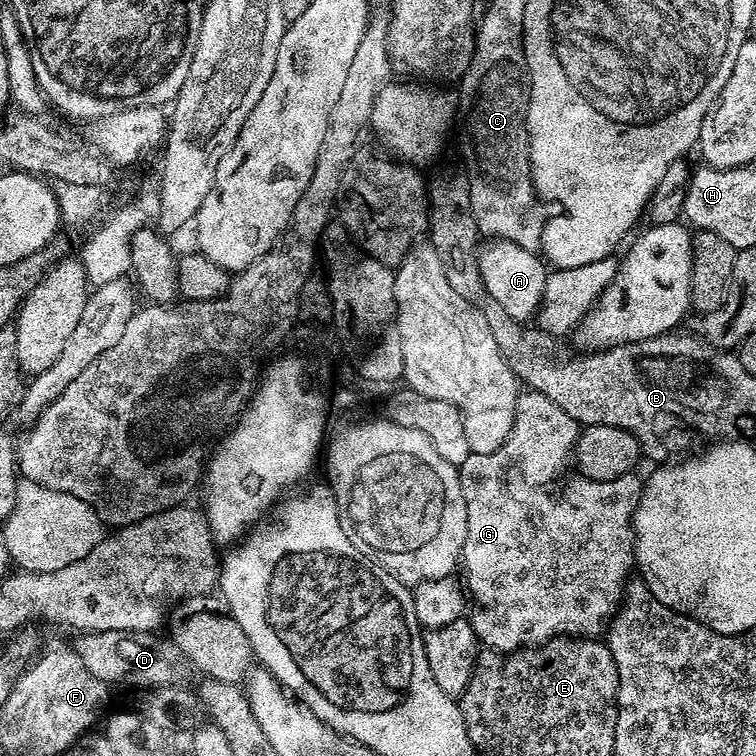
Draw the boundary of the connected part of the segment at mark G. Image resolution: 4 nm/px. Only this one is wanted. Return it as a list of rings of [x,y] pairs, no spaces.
[[[524,390],[516,397],[516,417],[514,426],[502,442],[498,450],[490,454],[471,453],[466,462],[462,462],[460,469],[460,481],[462,482],[462,494],[466,498],[466,542],[462,557],[462,572],[468,575],[467,591],[476,599],[476,609],[470,612],[470,623],[477,641],[485,649],[507,654],[517,649],[519,644],[527,644],[528,641],[544,640],[555,632],[564,631],[595,631],[604,621],[604,617],[612,610],[613,605],[623,601],[626,585],[629,583],[628,575],[634,572],[636,563],[636,534],[632,531],[632,519],[636,514],[636,508],[640,505],[642,491],[641,477],[629,474],[619,480],[591,480],[583,472],[574,467],[574,453],[576,441],[580,438],[581,425],[576,423],[562,406],[554,406],[546,394]]]

